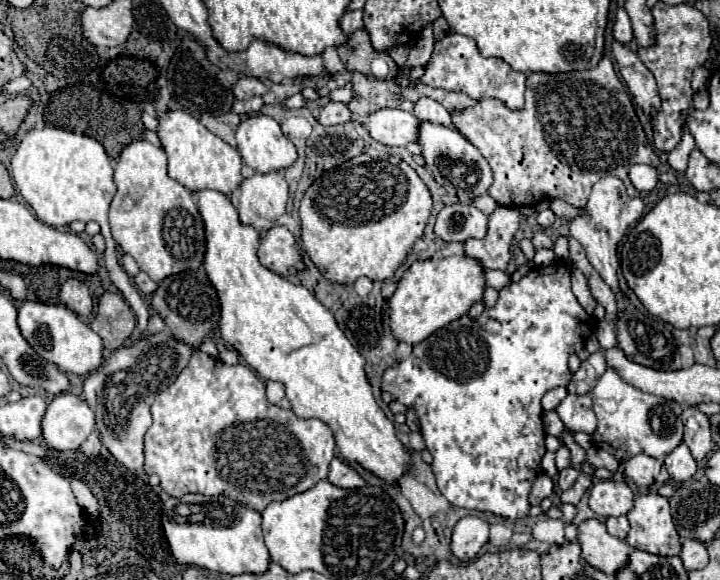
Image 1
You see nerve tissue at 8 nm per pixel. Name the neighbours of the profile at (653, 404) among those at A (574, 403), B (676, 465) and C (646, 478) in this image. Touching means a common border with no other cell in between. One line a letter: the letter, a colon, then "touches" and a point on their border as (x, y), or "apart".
A: touches (594, 413)
B: touches (672, 449)
C: touches (644, 454)

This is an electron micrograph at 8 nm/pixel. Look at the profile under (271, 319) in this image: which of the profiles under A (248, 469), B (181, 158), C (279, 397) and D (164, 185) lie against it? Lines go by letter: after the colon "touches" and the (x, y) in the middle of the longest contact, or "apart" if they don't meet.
A: touches (320, 420)
B: touches (214, 190)
C: touches (285, 390)
D: touches (203, 227)

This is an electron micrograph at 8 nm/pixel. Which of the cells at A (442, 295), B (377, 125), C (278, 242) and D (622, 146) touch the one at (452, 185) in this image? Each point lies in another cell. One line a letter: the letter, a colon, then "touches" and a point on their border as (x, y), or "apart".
A: apart
B: touches (417, 131)
C: apart
D: touches (481, 153)

